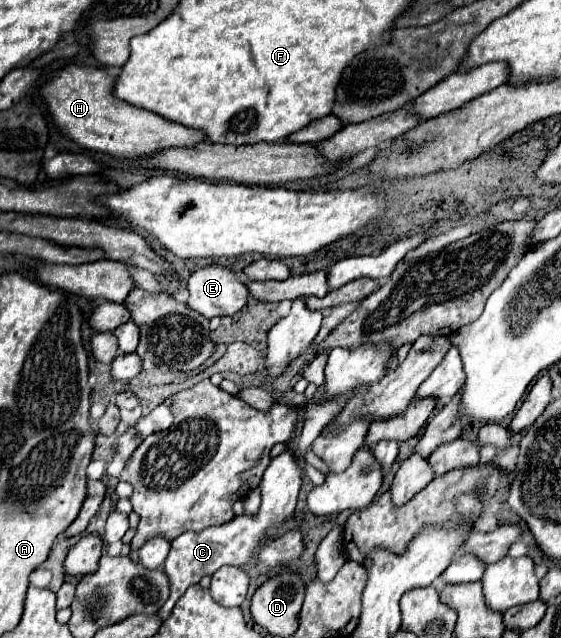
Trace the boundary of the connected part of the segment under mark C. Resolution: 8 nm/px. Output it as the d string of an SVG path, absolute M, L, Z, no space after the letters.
M286 450L280 456L272 458L270 466L264 472L264 478L260 482L262 506L260 506L258 514L254 514L254 516L242 514L242 516L236 516L234 520L230 520L228 524L212 526L202 532L184 532L176 540L172 540L170 554L164 562L164 572L170 582L170 598L158 610L158 618L166 620L174 608L174 602L186 592L188 586L198 584L202 576L212 576L218 568L222 568L226 564L244 566L252 558L260 540L264 540L272 528L278 528L282 522L292 518L294 508L296 508L296 498L300 492L300 484L302 484L302 468L296 464L292 450Z

